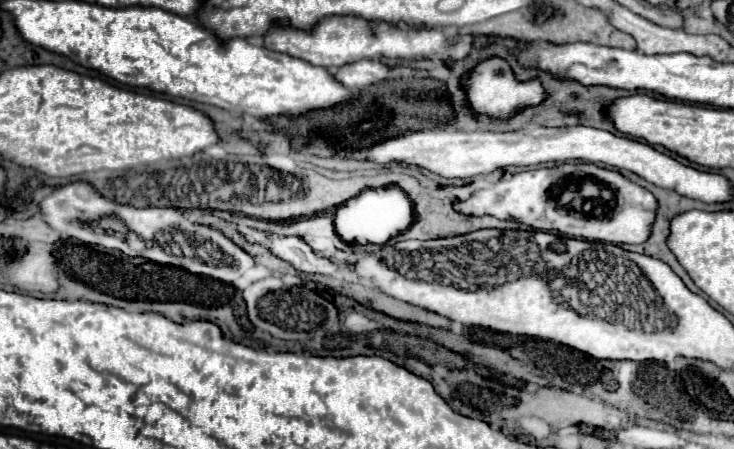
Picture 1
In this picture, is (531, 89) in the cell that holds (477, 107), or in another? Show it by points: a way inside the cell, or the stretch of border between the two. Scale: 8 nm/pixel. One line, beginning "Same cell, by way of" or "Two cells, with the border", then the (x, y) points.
Same cell, by way of (503, 90)

